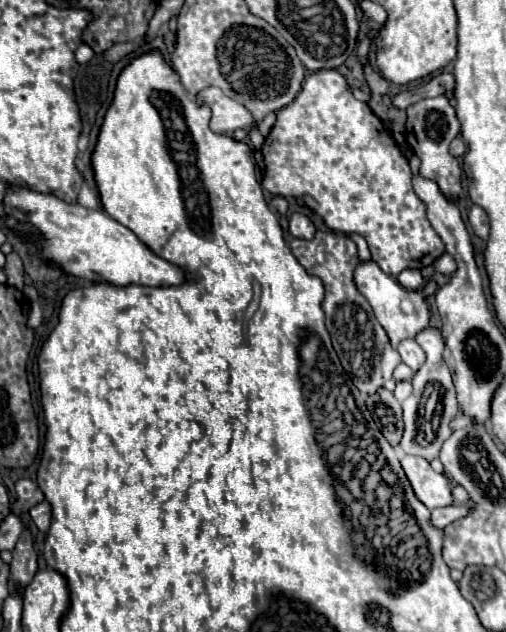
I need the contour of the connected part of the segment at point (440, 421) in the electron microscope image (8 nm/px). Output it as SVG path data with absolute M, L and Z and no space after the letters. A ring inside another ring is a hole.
M425 328L423 332L417 334L415 338L419 346L425 350L427 360L423 368L413 378L413 394L403 402L403 422L405 422L405 432L399 442L399 448L405 454L421 456L425 460L433 460L439 456L443 440L451 434L449 422L457 412L457 396L455 396L455 386L451 380L451 372L443 360L443 338L439 330L435 328Z

